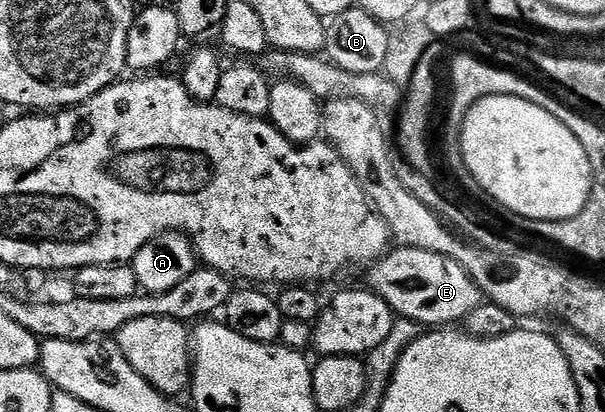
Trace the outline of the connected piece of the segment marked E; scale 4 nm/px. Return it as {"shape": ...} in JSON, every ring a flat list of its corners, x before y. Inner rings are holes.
{"shape":[[397,245,382,255,374,267,377,267,373,271,376,290,387,301,394,316,409,318,427,329,445,329,460,324,467,313,483,301,481,290,467,269,443,253]]}

